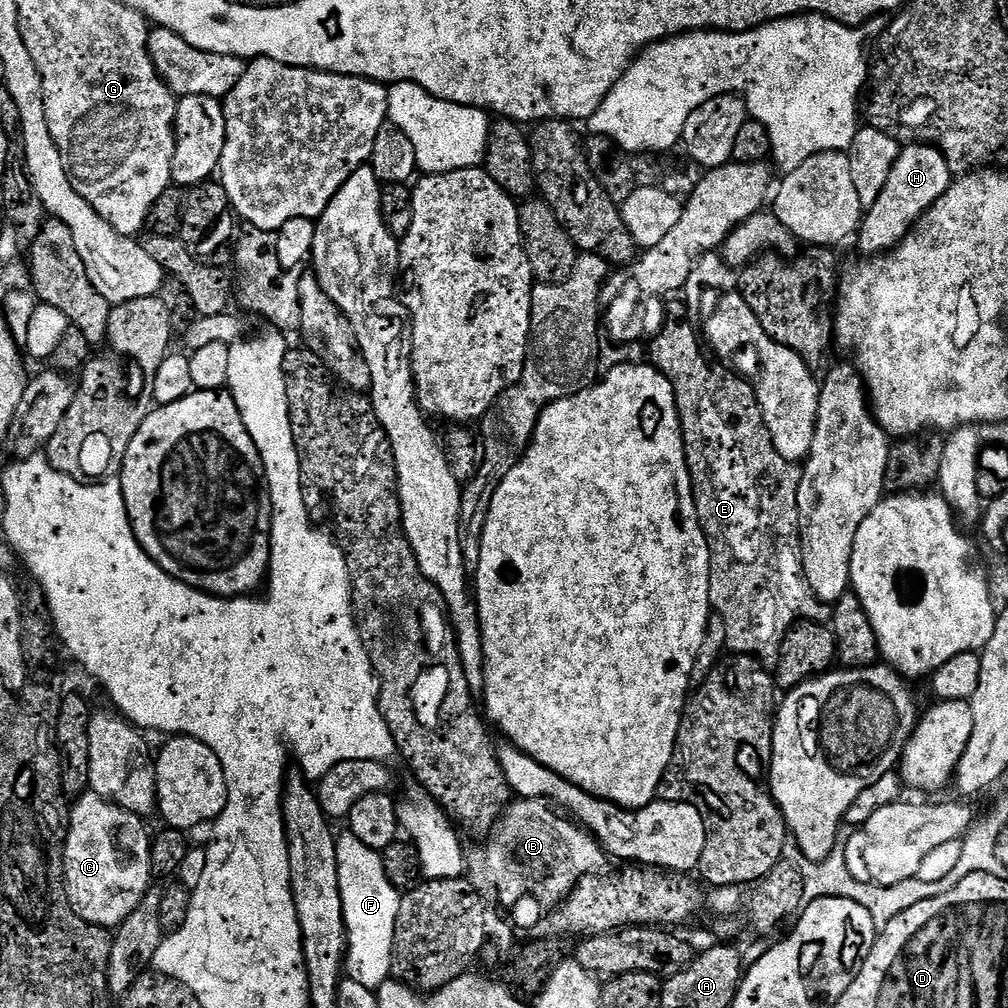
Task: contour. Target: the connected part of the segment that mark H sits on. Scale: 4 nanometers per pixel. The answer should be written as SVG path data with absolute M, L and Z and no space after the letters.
M904 144L900 149L882 194L874 206L867 209L861 219L856 242L866 256L881 255L891 251L904 240L924 212L932 208L949 188L954 174L949 170L939 147L921 144Z

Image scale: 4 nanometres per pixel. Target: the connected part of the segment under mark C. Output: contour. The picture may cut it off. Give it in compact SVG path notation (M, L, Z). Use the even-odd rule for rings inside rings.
M91 790L75 797L70 815L67 817L66 835L64 838L64 887L68 889L68 901L87 924L97 924L99 928L115 930L120 923L142 902L142 898L153 887L154 877L150 866L152 842L150 832L144 829L145 821L125 808L119 808L111 800L102 799Z

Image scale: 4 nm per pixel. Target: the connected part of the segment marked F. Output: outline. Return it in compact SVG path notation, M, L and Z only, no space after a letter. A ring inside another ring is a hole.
M350 830L341 831L336 837L338 854L338 886L342 894L344 925L348 931L348 950L346 953L347 979L358 982L373 990L381 988L392 976L392 951L394 950L394 930L398 922L401 892L386 878L384 857L375 852L366 842L361 842Z

